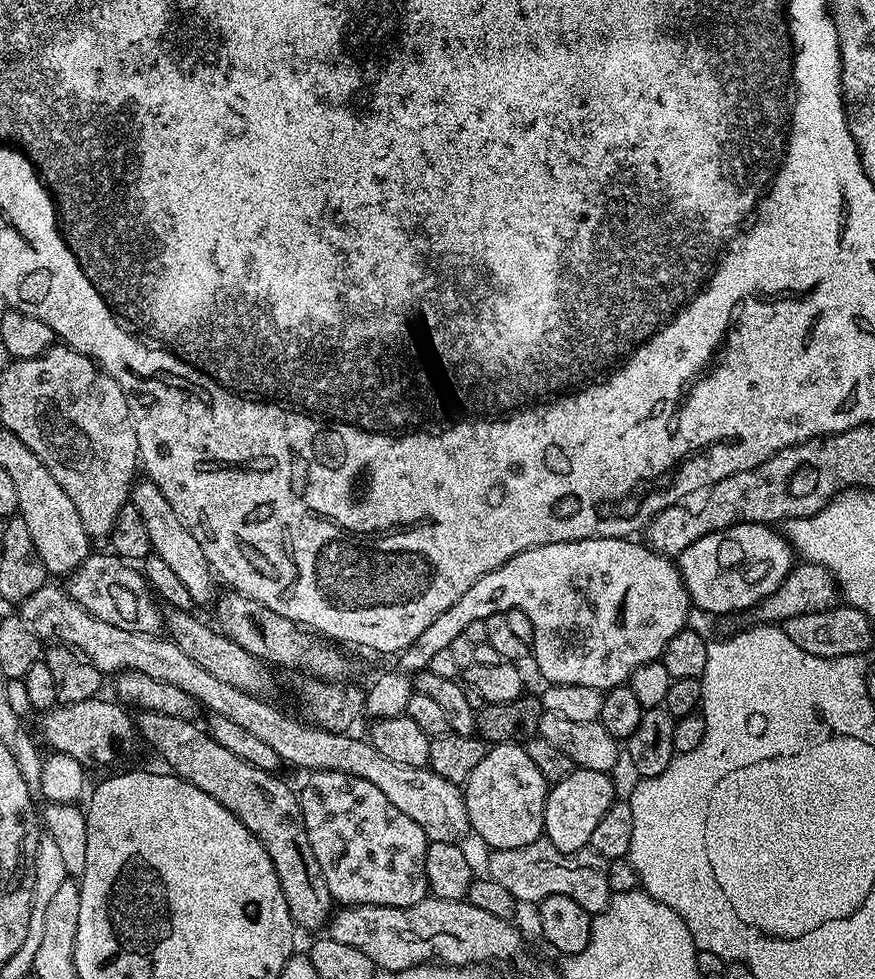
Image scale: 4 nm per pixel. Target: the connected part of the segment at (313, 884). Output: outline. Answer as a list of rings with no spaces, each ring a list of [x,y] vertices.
[[[143,710],[135,713],[134,723],[139,739],[143,743],[145,740],[175,775],[198,786],[202,794],[210,794],[214,802],[226,806],[250,834],[259,838],[266,854],[270,854],[270,862],[274,862],[293,925],[297,929],[323,929],[334,911],[334,901],[326,886],[326,878],[322,878],[318,858],[314,858],[314,850],[310,850],[310,838],[297,793],[291,792],[279,780],[279,775],[258,770],[250,766],[250,762],[242,762],[238,754],[230,754],[230,750],[219,744],[201,725],[200,729],[199,723]]]

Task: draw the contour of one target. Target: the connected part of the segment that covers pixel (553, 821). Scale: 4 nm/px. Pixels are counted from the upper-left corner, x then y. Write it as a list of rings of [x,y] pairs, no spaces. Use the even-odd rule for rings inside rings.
[[[576,768],[562,782],[551,785],[544,807],[543,835],[560,852],[579,852],[587,849],[592,843],[594,829],[602,814],[617,803],[616,788],[612,785],[613,777],[607,772]]]

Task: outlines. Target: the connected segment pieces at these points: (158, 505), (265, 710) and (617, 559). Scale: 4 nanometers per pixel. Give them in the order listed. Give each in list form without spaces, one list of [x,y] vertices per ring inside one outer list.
[[[140,478],[133,483],[130,503],[136,507],[138,514],[142,514],[142,523],[146,525],[146,530],[150,534],[150,546],[154,555],[170,565],[170,570],[174,570],[174,575],[184,583],[186,590],[190,590],[193,605],[211,605],[217,595],[214,569],[209,566],[202,546],[198,546],[198,538],[190,534],[182,518],[174,514],[174,506],[166,502],[166,494],[162,494],[162,490],[158,490],[158,486],[152,480]]]
[[[52,582],[34,590],[30,598],[19,601],[18,615],[26,622],[26,626],[30,626],[30,630],[34,630],[34,634],[38,634],[41,642],[55,642],[75,648],[102,674],[141,672],[150,678],[158,678],[158,682],[170,682],[170,686],[186,690],[186,694],[193,696],[197,704],[209,713],[242,726],[242,730],[266,742],[266,746],[271,746],[274,754],[278,754],[285,765],[305,768],[308,774],[341,772],[362,778],[370,782],[370,786],[378,786],[378,790],[382,790],[382,794],[386,794],[386,798],[398,806],[406,818],[414,818],[414,822],[422,826],[431,842],[460,844],[463,836],[472,832],[461,785],[446,782],[446,778],[434,774],[429,767],[419,768],[390,762],[390,758],[378,754],[378,750],[374,750],[367,739],[359,740],[348,732],[327,732],[324,728],[287,716],[282,709],[267,704],[267,699],[238,690],[214,678],[214,674],[207,670],[202,670],[202,666],[198,666],[194,658],[189,658],[171,638],[160,634],[147,636],[144,632],[131,632],[110,626],[110,622],[102,622],[102,618],[94,618],[94,614],[78,606],[78,602],[71,600],[63,587],[55,588]]]
[[[594,538],[554,542],[537,548],[527,548],[502,566],[482,574],[450,610],[442,610],[422,634],[399,653],[398,660],[404,668],[424,670],[439,652],[444,652],[457,639],[463,637],[470,622],[485,616],[498,616],[511,608],[522,610],[534,626],[530,652],[536,656],[536,668],[548,684],[573,684],[594,686],[601,690],[627,685],[630,674],[639,664],[659,660],[674,634],[685,631],[690,611],[688,591],[679,567],[669,557],[653,552],[647,543],[635,544],[635,539]]]

